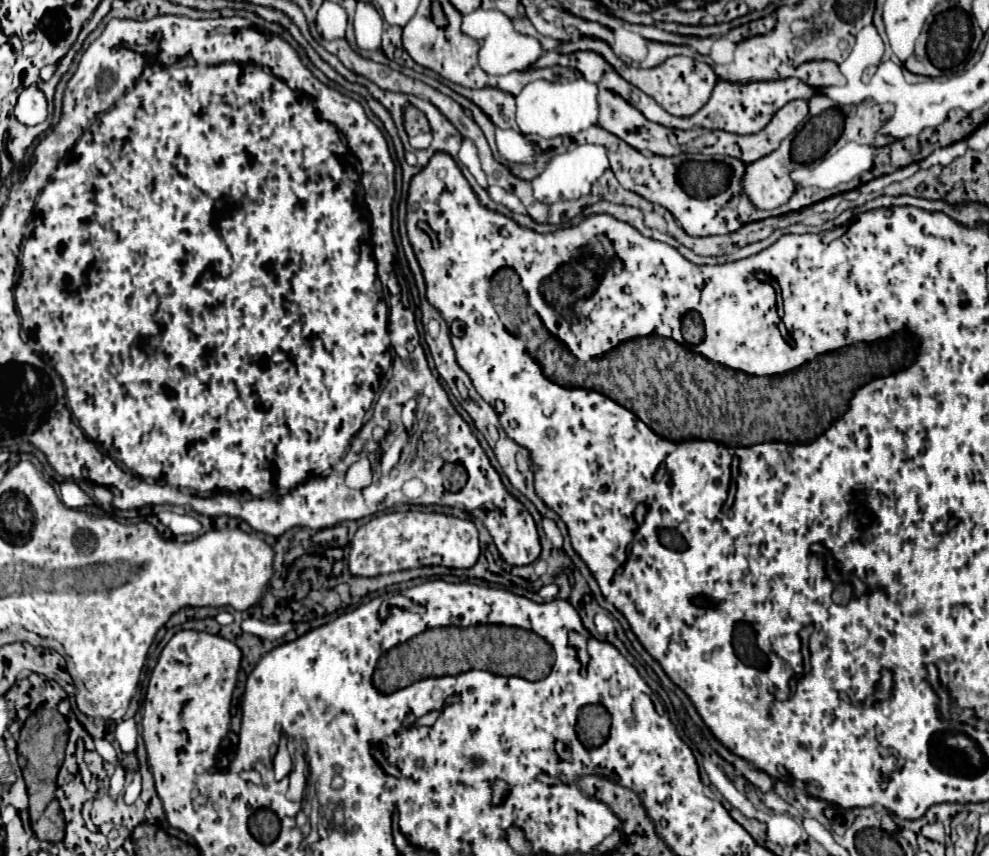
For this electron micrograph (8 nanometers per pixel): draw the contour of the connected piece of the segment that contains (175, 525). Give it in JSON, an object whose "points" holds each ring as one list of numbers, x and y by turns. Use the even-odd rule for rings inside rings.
{"points":[[162,511,160,521,170,527,170,531,174,535,188,535,188,533,198,533,202,529,200,521,192,515,178,515,178,513,170,513,170,511]]}

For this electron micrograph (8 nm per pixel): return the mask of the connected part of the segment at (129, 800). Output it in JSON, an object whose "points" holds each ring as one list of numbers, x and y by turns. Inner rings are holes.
{"points":[[133,772,133,781,127,788,127,791,124,795,124,801,127,804,132,804,136,801,136,799,140,796,142,783,141,783,141,775,139,772]]}

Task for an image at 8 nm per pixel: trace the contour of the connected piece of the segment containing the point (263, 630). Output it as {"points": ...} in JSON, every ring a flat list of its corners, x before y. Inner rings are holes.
{"points":[[254,617,242,621,243,632,269,640,282,638,287,632,293,630,294,626,295,624,291,622,268,624]]}

